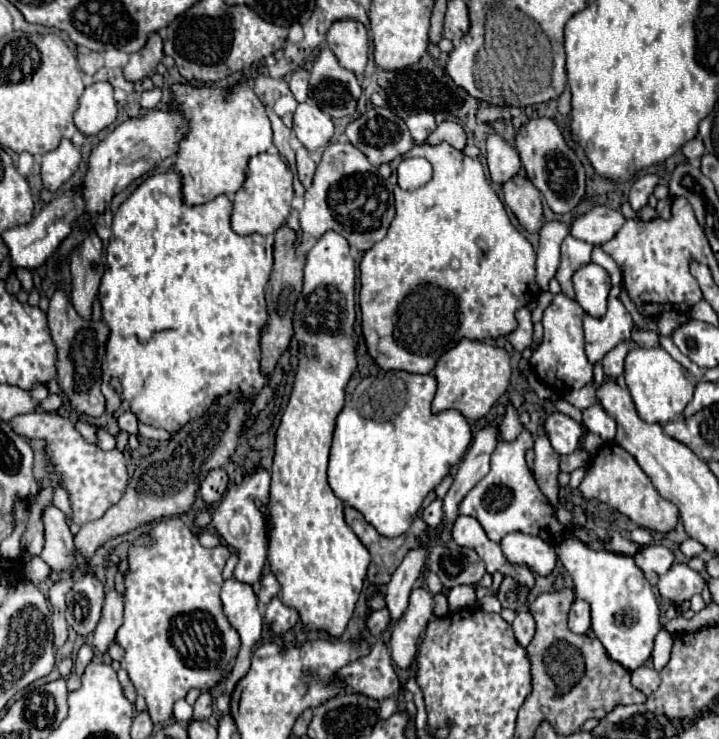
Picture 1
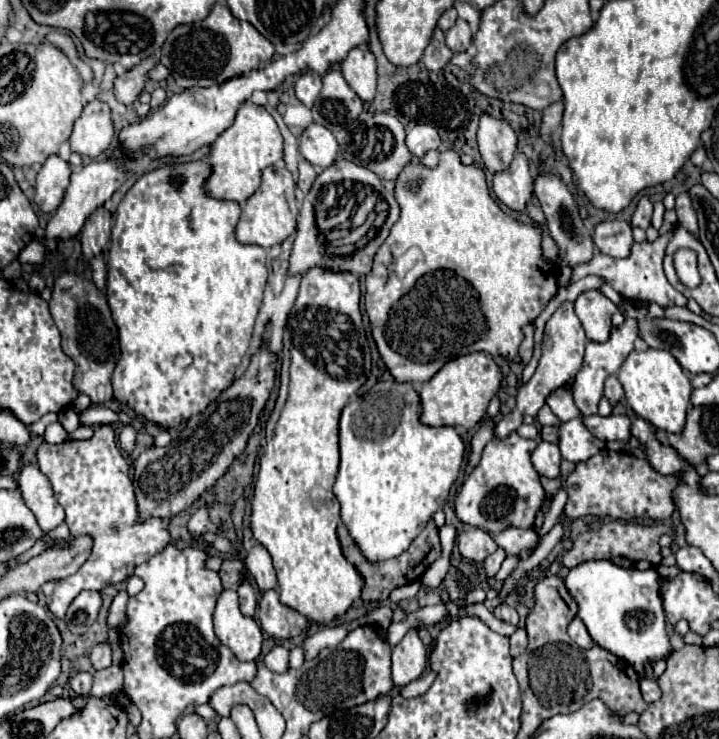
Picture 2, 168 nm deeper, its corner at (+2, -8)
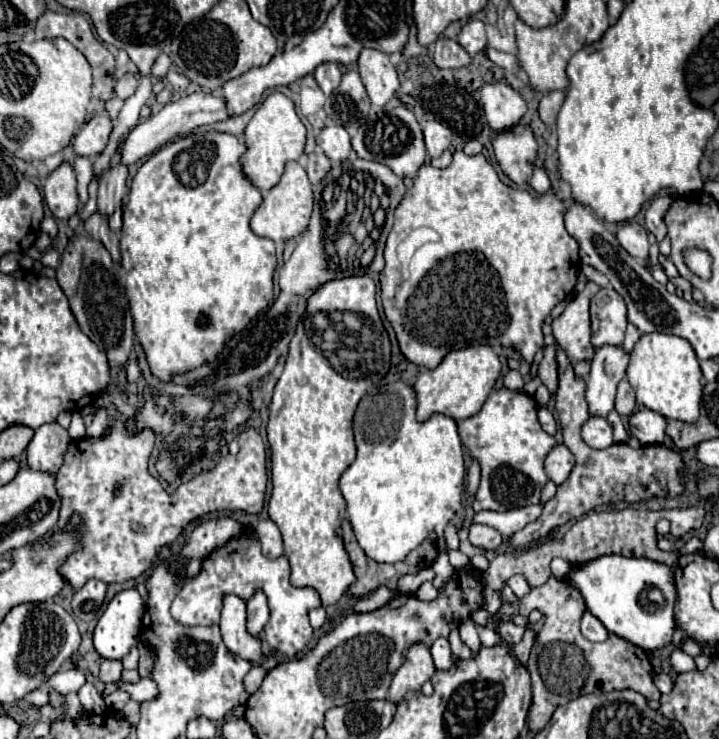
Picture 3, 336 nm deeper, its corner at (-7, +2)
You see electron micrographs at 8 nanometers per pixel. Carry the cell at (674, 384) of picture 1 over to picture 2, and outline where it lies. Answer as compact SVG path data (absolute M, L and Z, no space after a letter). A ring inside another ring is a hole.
M665 349L631 351L625 363L621 365L617 377L625 389L625 399L629 407L635 411L635 415L653 423L657 429L669 433L681 433L681 427L685 427L685 415L693 387L689 383L689 377L677 363L677 359L669 355L669 351Z

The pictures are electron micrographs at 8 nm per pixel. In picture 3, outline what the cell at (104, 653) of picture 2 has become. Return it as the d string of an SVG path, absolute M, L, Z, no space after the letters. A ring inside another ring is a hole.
M104 659L100 665L100 679L104 683L114 683L122 675L122 661L118 659Z

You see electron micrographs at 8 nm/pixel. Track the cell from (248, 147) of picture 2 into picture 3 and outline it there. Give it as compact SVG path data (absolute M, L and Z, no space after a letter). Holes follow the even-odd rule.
M274 91L260 103L254 117L246 125L242 133L242 143L246 145L246 151L240 157L242 173L254 187L268 191L280 181L284 165L288 161L296 161L304 153L306 127L298 119L294 111L294 103L286 95Z

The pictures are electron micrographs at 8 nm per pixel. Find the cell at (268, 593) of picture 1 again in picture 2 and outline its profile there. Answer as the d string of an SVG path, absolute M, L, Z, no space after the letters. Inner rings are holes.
M255 545L247 553L245 569L255 579L259 591L267 591L267 589L277 587L277 577L275 577L275 569L273 569L273 563L271 563L271 555L263 545Z

